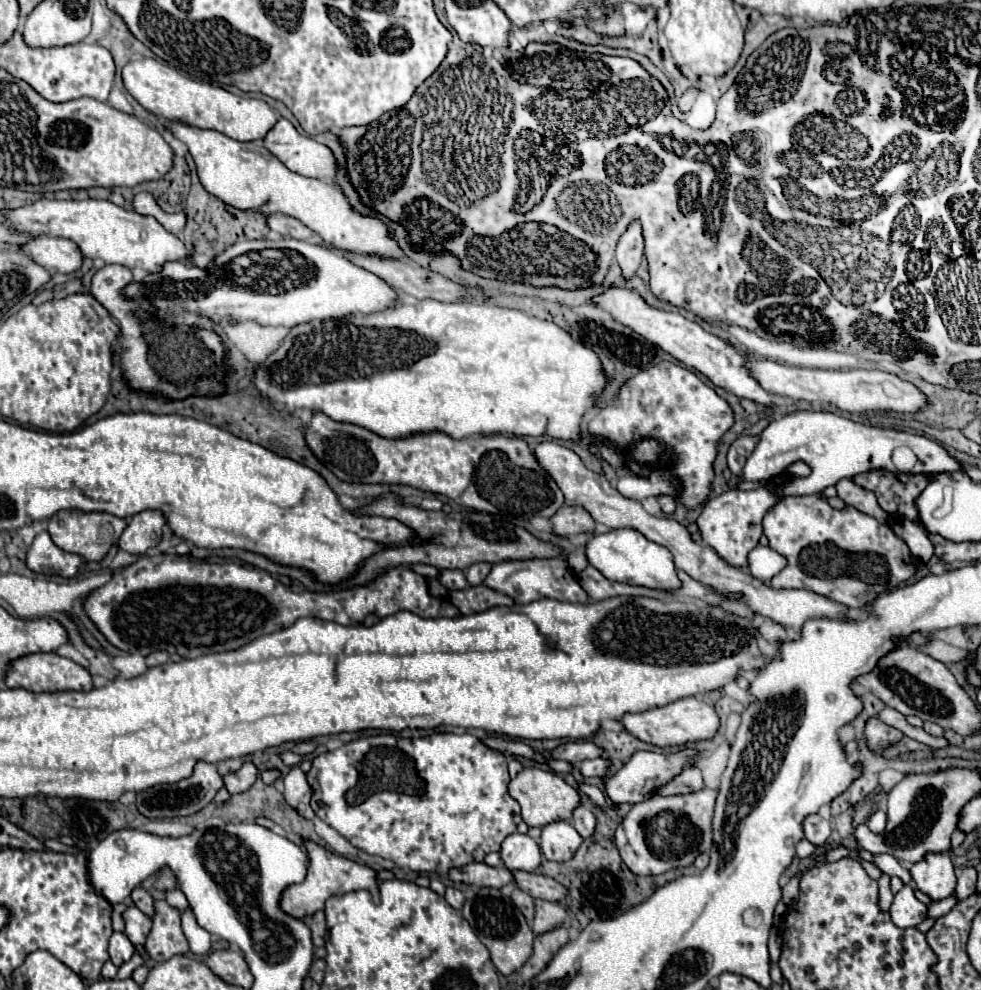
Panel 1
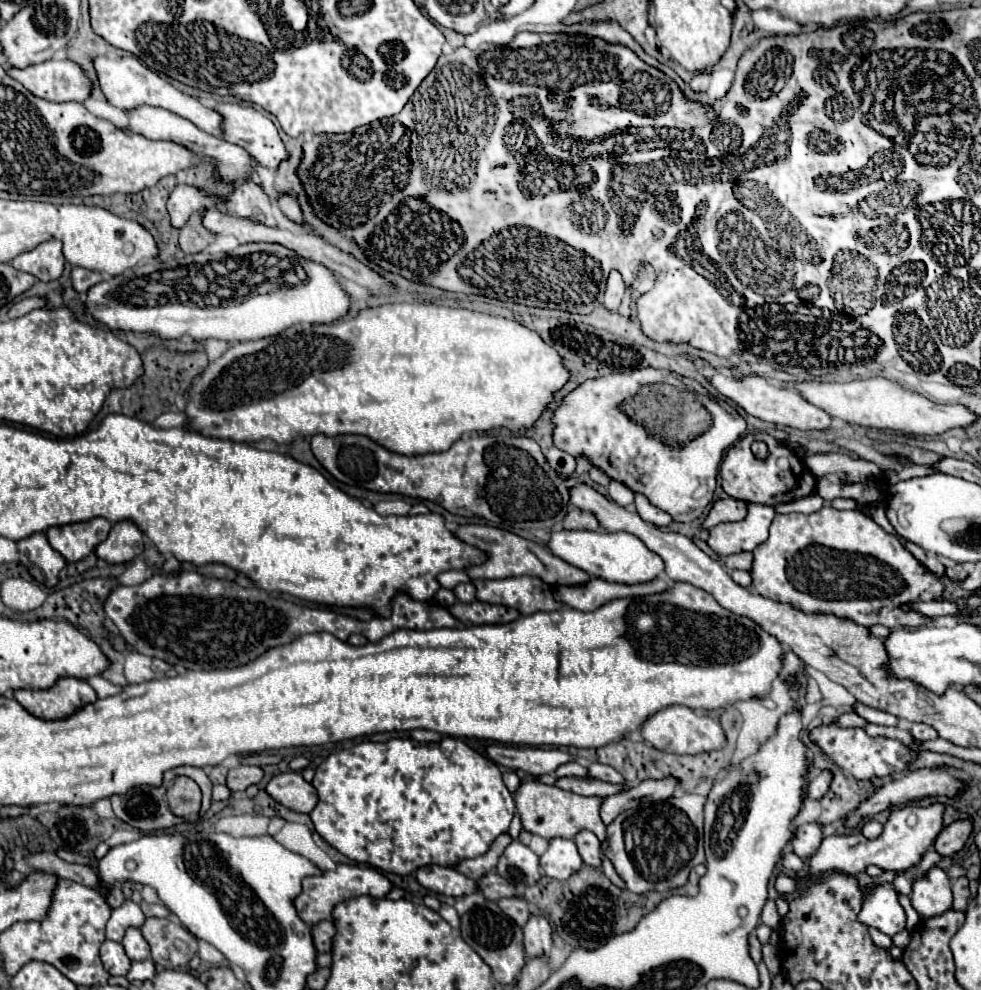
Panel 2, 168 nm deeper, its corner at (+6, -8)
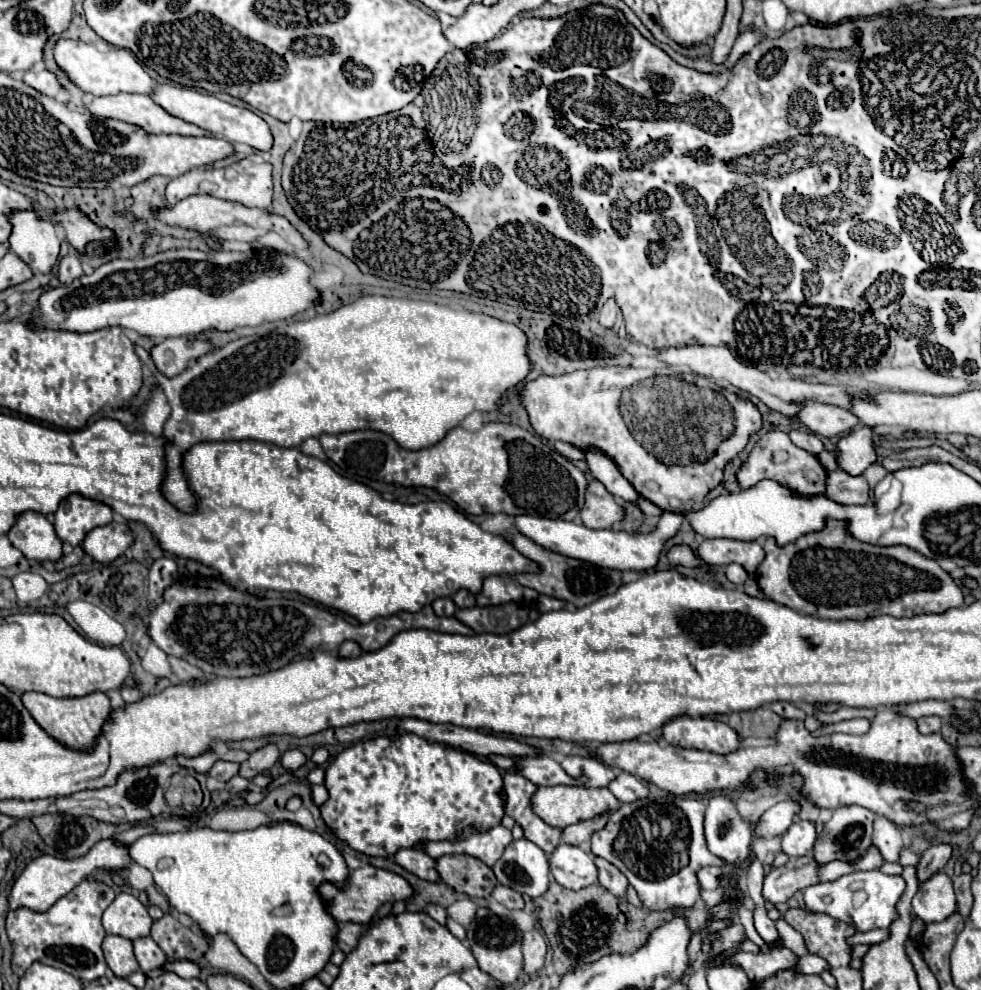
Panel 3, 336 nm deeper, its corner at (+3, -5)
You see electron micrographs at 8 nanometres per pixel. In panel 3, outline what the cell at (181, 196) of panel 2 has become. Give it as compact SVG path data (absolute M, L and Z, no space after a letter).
M242 159L242 161L236 161L222 169L192 169L188 173L184 173L182 177L170 179L170 183L166 187L166 201L170 205L174 205L176 201L190 197L190 195L198 195L198 193L206 193L206 195L226 199L226 201L238 201L246 207L268 209L270 201L272 201L272 165L270 163L252 163L248 159Z

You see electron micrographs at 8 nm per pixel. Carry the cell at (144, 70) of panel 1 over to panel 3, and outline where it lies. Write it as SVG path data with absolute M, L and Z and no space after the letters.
M58 39L54 45L54 61L56 65L68 75L68 79L84 93L92 95L114 95L114 93L142 93L150 95L154 87L154 79L142 69L142 65L134 59L128 49L112 47L110 51L102 53L84 41L72 39Z

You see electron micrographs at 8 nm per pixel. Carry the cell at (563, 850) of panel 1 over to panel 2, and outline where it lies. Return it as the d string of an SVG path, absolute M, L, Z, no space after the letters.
M553 838L549 840L547 852L541 856L541 866L549 878L567 880L573 872L583 866L583 860L573 840Z

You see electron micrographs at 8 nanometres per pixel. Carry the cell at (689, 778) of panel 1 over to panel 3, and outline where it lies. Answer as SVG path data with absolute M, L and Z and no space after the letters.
M606 815L568 825L562 829L562 841L568 845L581 846L581 849L584 849L586 853L590 853L590 835L594 831L600 831L604 825L606 825Z

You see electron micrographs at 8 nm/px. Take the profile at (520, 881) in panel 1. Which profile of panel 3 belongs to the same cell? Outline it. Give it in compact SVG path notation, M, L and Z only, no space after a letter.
M442 855L436 859L436 871L442 883L470 897L488 897L496 881L492 869L470 855Z

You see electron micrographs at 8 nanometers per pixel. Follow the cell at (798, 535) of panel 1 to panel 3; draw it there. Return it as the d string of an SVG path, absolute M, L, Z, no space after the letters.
M828 521L824 531L804 535L788 543L786 547L778 547L770 537L760 539L758 543L766 551L764 561L756 569L756 581L760 585L760 591L780 605L814 617L914 617L920 613L942 613L952 607L962 607L964 603L962 589L936 561L926 559L924 555L908 547L862 545L846 531L846 523L842 521Z

